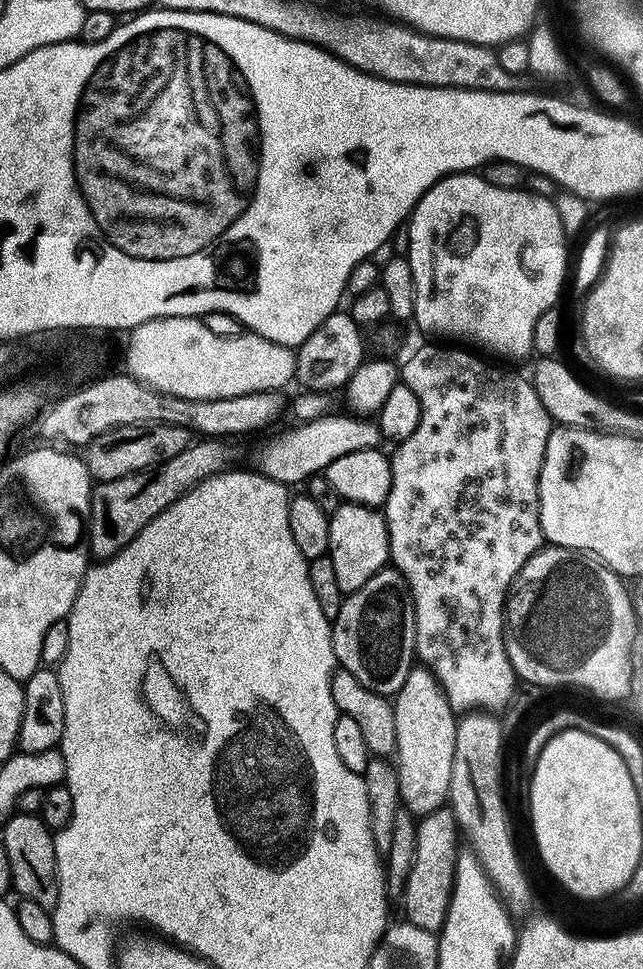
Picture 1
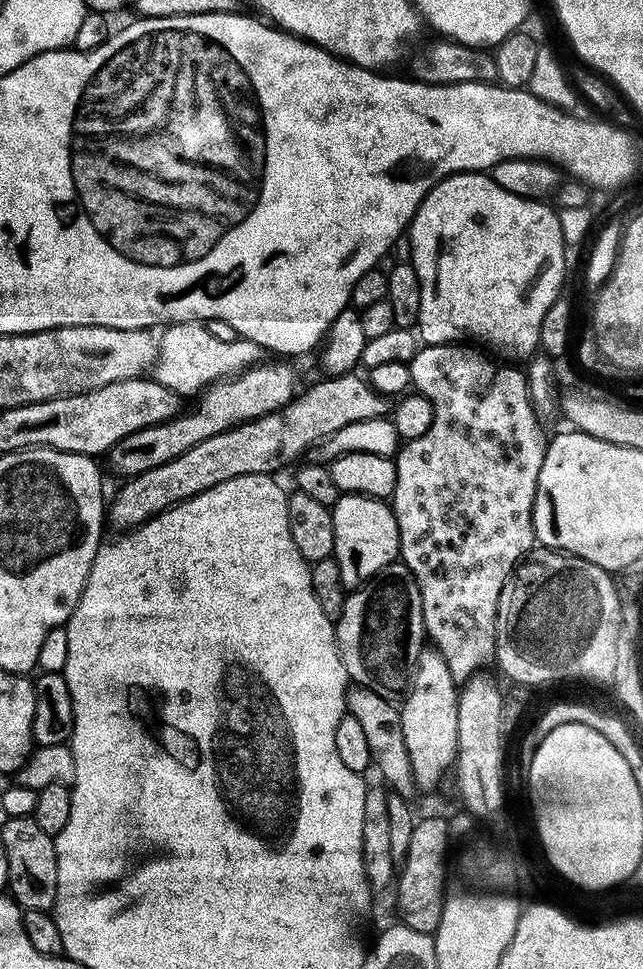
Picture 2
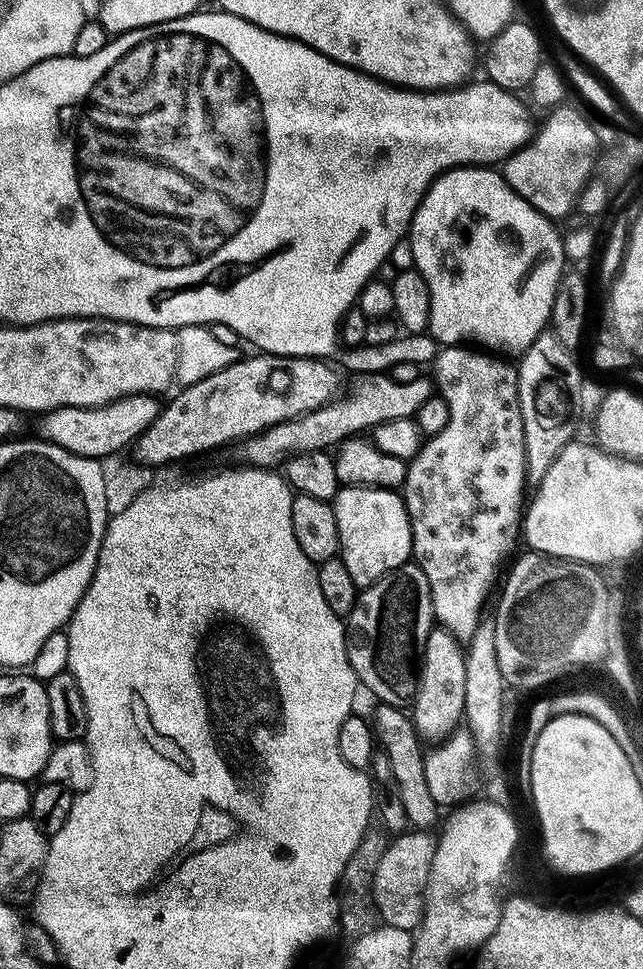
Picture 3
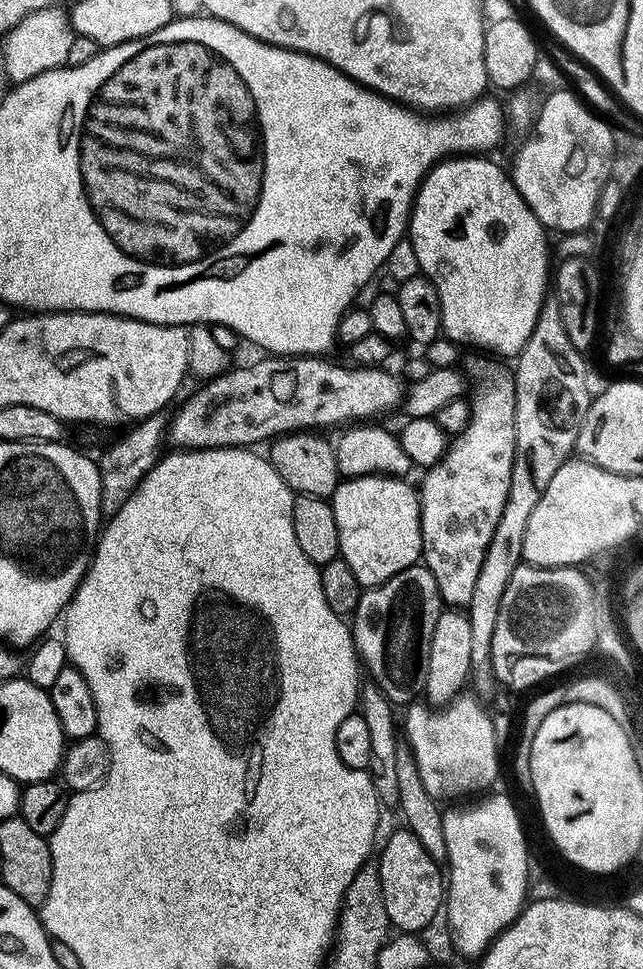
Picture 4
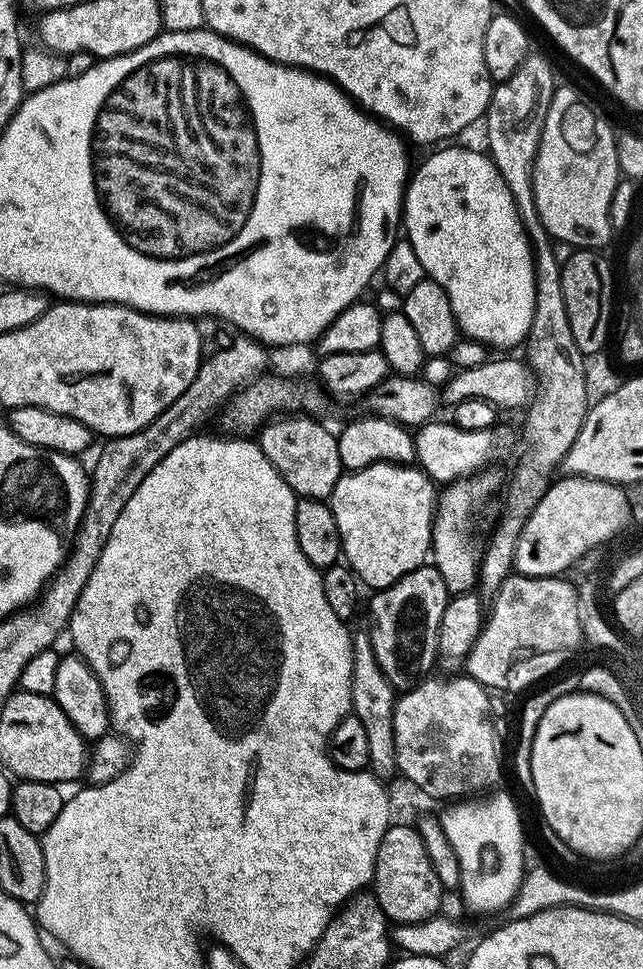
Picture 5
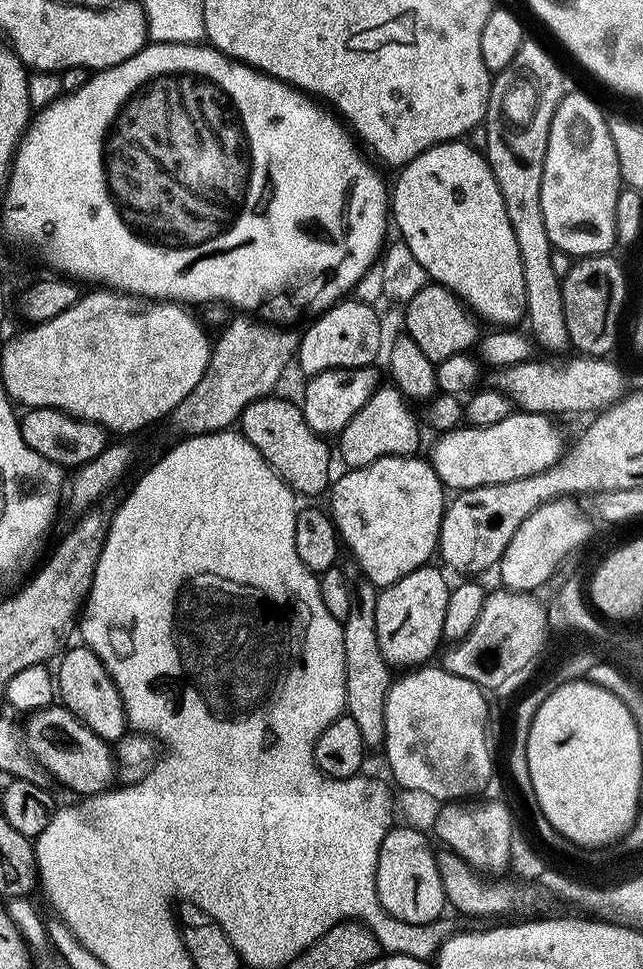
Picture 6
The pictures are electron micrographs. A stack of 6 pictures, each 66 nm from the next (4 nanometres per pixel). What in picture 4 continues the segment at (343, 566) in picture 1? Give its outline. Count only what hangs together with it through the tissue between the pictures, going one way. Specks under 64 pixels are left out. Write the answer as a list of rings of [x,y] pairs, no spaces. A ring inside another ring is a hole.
[[[392,474],[353,476],[339,481],[330,497],[334,510],[334,522],[338,522],[340,539],[339,555],[349,572],[365,589],[384,584],[394,574],[412,567],[422,556],[420,542],[420,498],[415,487],[407,484],[406,479]]]

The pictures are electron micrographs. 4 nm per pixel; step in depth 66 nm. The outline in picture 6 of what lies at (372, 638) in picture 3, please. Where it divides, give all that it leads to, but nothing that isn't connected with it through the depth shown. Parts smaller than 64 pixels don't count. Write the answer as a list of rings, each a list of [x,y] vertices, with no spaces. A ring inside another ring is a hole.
[[[425,566],[387,585],[377,598],[377,636],[389,665],[424,666],[442,644],[450,584],[433,566]]]

